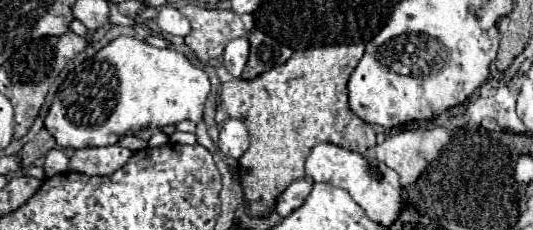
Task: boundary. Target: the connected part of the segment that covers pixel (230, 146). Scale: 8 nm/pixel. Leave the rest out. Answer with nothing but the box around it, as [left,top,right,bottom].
[219,119,249,159]

